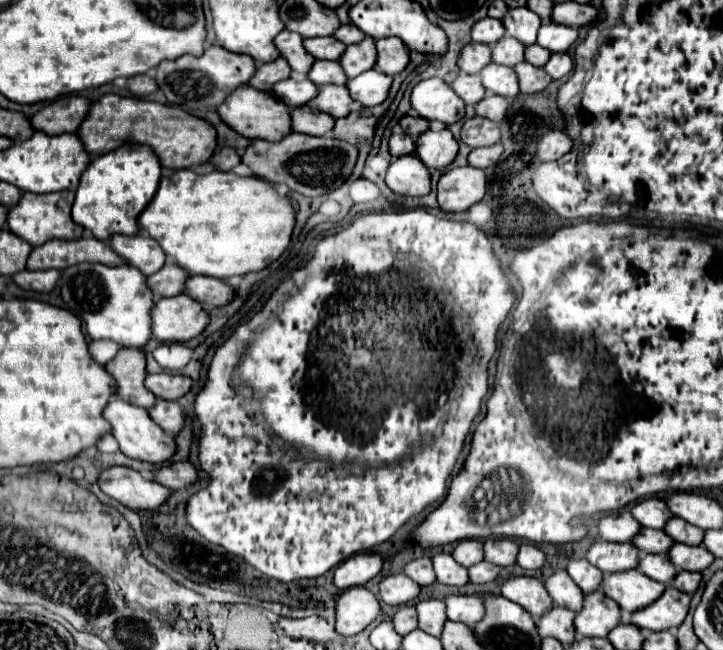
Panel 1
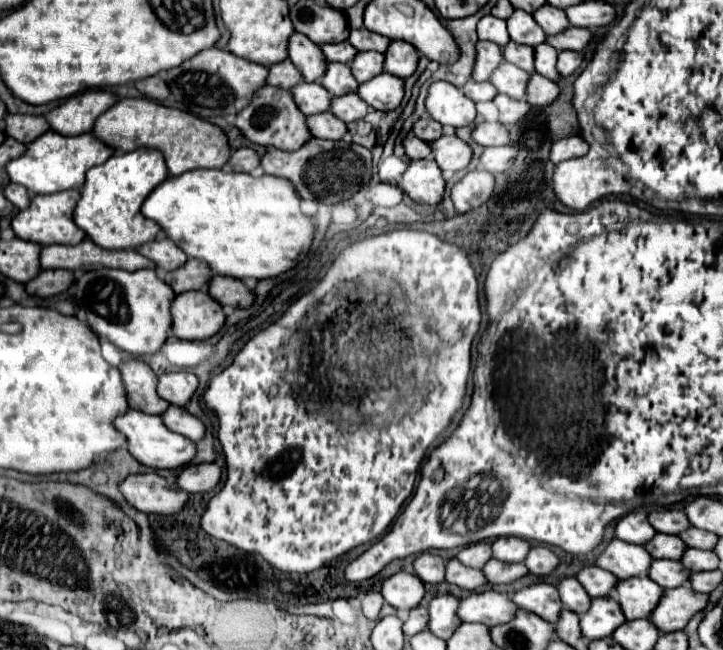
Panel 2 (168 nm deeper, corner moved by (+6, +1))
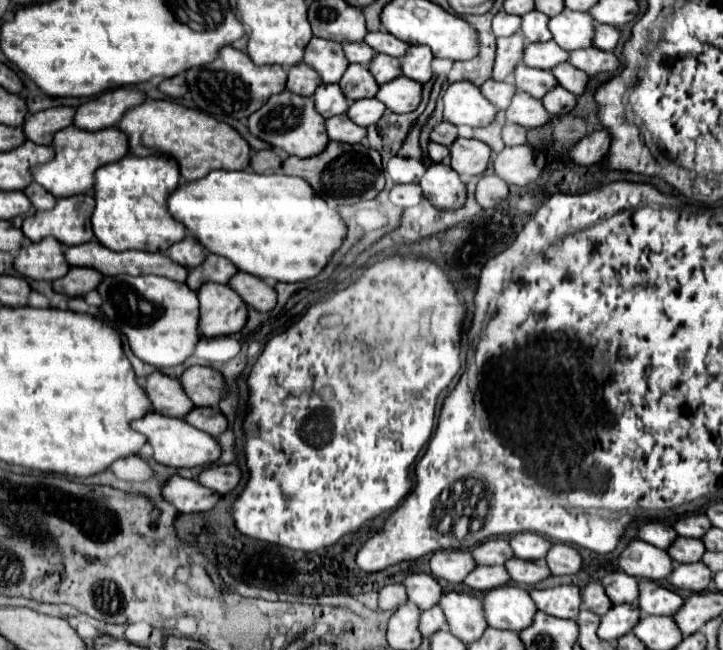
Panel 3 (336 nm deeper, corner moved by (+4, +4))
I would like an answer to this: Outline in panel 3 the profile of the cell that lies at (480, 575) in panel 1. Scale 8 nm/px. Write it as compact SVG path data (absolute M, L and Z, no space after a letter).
M512 558L506 564L506 570L512 576L512 582L516 584L538 584L550 576L550 568L544 560L522 560L522 558Z

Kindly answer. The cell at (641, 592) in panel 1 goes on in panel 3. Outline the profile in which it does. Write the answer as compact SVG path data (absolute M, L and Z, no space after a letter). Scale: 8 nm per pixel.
M640 580L640 610L642 614L656 614L656 616L674 616L676 610L684 604L684 598L676 594L674 590L652 582L652 580Z

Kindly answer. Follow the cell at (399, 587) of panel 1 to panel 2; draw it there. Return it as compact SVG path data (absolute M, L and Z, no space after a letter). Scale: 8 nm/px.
M396 573L382 583L382 597L398 611L410 611L424 597L424 583L412 573Z

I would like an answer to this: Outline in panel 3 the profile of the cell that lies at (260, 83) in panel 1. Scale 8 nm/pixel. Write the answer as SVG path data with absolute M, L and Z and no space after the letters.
M304 62L290 68L290 72L288 72L288 84L286 86L290 92L296 92L300 96L312 96L320 84L322 84L320 74Z

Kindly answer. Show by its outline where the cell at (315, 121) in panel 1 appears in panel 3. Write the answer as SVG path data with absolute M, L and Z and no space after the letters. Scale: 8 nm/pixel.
M340 114L340 116L334 116L330 120L326 120L326 130L328 130L328 136L330 140L336 140L336 142L348 142L348 144L358 144L366 138L366 128L354 124L352 120L348 120L346 114Z

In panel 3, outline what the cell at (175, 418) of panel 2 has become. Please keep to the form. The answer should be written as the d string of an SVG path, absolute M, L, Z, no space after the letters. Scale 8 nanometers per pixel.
M194 408L184 420L194 428L212 434L214 438L218 438L228 428L228 420L218 408Z

